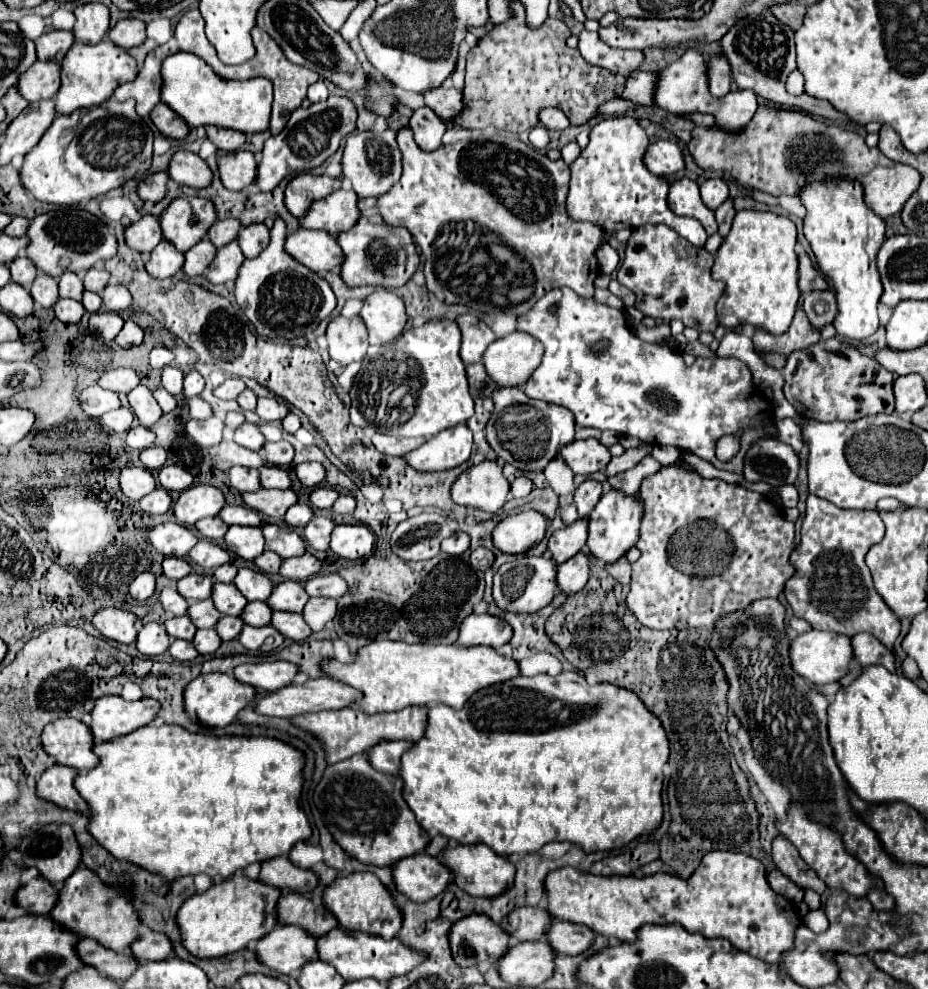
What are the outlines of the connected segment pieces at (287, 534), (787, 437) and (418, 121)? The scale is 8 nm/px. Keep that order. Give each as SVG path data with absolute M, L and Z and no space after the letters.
M267 524L263 528L263 536L265 536L265 546L277 552L281 558L305 554L305 540L297 530L279 524Z
M783 418L777 422L777 430L779 430L779 440L787 442L789 446L793 446L793 450L801 452L804 447L803 436L801 436L801 428L791 420L791 418Z
M427 106L413 112L409 126L411 126L411 130L415 134L415 142L421 150L433 152L441 146L445 122L441 118L437 118L437 114L433 114L433 110L429 110Z

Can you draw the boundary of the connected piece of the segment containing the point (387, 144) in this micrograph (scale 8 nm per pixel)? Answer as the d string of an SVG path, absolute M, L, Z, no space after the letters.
M367 130L361 134L353 134L347 138L343 150L343 176L349 178L353 190L361 196L381 196L391 190L391 186L401 178L401 152L395 142L393 130Z

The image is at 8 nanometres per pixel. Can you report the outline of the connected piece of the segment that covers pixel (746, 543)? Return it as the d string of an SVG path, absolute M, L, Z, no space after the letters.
M679 464L673 466L663 466L659 472L643 478L641 488L639 488L639 496L645 502L645 514L643 514L643 522L641 522L641 536L637 540L637 548L641 550L641 558L637 562L633 562L633 578L631 578L631 590L627 594L627 608L637 616L637 620L643 626L655 628L655 630L671 630L671 628L713 628L713 622L721 616L721 614L729 614L729 610L741 610L745 608L749 602L757 600L757 598L777 598L783 588L785 582L793 576L793 566L789 564L789 556L795 550L795 524L789 522L783 516L783 508L773 502L771 498L767 498L765 494L759 492L751 492L747 488L741 486L733 486L727 484L723 480L707 480L703 476L699 476L697 472L685 470Z

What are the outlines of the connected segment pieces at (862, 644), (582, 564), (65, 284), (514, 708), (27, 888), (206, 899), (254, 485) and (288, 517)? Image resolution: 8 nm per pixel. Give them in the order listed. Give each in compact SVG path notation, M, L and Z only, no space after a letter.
M855 634L851 638L851 644L855 648L855 658L861 662L861 666L885 666L889 672L895 672L895 656L893 652L877 642L871 634Z
M577 552L577 556L559 564L557 568L557 584L565 594L579 592L589 580L589 554Z
M65 272L65 274L59 278L59 296L61 296L61 298L81 300L83 292L85 292L83 278L79 278L75 272Z
M561 672L559 676L517 676L505 680L501 684L493 684L475 692L469 702L461 710L453 710L443 704L429 706L429 724L425 736L415 742L415 746L401 760L401 778L405 782L403 796L417 822L423 830L433 834L443 834L449 840L459 844L487 844L501 856L511 856L517 852L535 852L547 842L571 842L583 848L587 854L597 850L615 850L623 848L635 838L643 834L651 834L663 822L663 802L661 802L661 786L663 786L663 766L669 760L669 738L663 728L663 722L641 702L641 698L627 690L607 682L589 684L579 672Z
M35 878L17 890L15 900L21 908L29 910L31 914L47 916L59 900L59 890L49 880Z
M241 872L215 880L211 888L203 894L191 896L177 912L177 924L181 928L181 938L187 950L199 958L223 956L235 950L247 948L251 942L267 936L273 926L279 924L277 902L281 890L263 884L261 880L251 880Z
M233 466L229 472L229 482L239 492L257 492L261 488L259 470L245 468L245 466Z
M295 504L289 508L289 512L285 514L285 522L293 528L305 528L307 522L313 518L313 508L307 504Z

